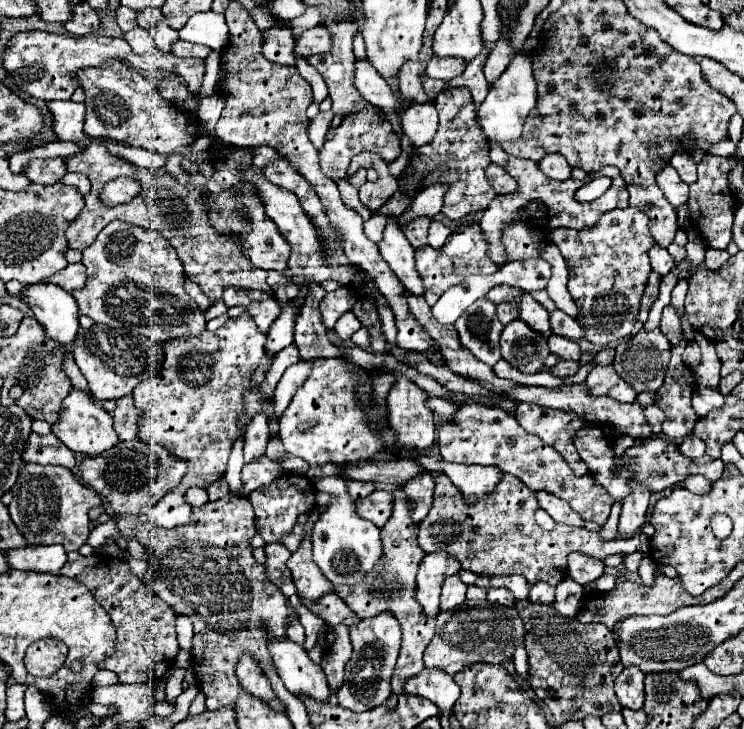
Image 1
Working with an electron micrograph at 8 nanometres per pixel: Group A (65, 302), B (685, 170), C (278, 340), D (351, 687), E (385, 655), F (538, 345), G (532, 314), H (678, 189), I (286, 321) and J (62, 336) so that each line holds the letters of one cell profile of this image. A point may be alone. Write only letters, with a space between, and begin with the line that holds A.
A J
B
C I
D E
F
G
H

